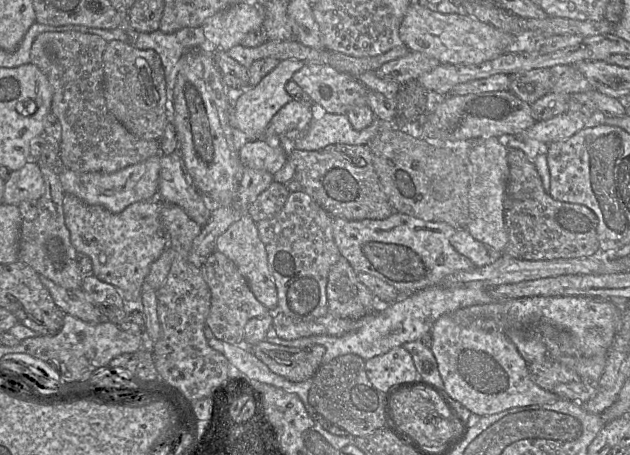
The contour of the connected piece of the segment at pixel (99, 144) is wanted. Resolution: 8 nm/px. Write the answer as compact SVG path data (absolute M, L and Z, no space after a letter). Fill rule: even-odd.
M78 31L43 32L34 40L30 50L30 63L47 77L52 88L51 112L62 126L60 159L63 166L74 172L114 173L138 164L161 153L160 141L144 140L129 132L108 110L104 94L103 54L107 42L96 34Z

